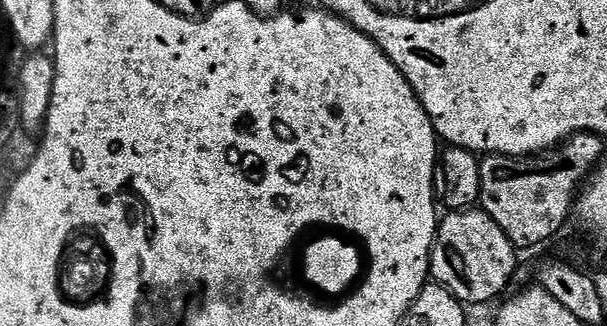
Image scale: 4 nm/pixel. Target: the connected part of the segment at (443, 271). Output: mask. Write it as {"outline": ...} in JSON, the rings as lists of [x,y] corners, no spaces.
{"outline":[[[448,211],[446,215],[440,219],[435,245],[431,247],[430,279],[449,289],[464,305],[487,304],[506,290],[515,272],[517,249],[487,212]]]}

